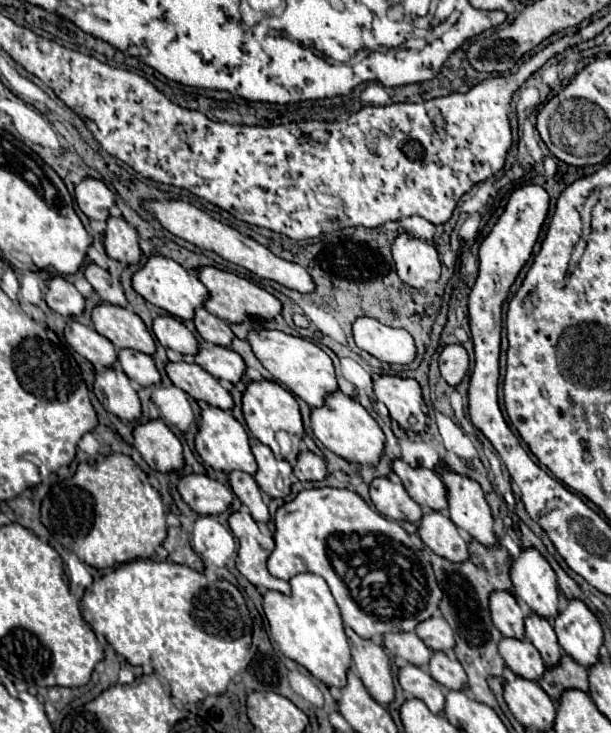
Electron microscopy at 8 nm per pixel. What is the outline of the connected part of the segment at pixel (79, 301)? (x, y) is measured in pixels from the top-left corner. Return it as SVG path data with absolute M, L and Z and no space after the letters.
M52 277L46 293L46 303L52 311L64 317L78 317L84 313L84 297L64 277Z

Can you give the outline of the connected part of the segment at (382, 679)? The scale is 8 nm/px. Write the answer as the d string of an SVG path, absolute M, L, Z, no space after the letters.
M346 627L346 637L350 643L356 675L362 679L376 703L384 707L390 705L394 701L394 677L388 655L380 645L358 637L350 627Z

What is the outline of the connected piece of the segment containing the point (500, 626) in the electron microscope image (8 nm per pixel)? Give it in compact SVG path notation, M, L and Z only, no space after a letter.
M494 591L490 597L490 613L494 627L504 637L524 639L524 611L520 609L516 597L506 591Z

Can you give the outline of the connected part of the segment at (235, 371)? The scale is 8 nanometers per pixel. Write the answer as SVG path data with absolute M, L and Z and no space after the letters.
M218 345L200 347L196 355L196 363L216 379L224 379L230 383L238 383L246 371L246 363L236 351Z

